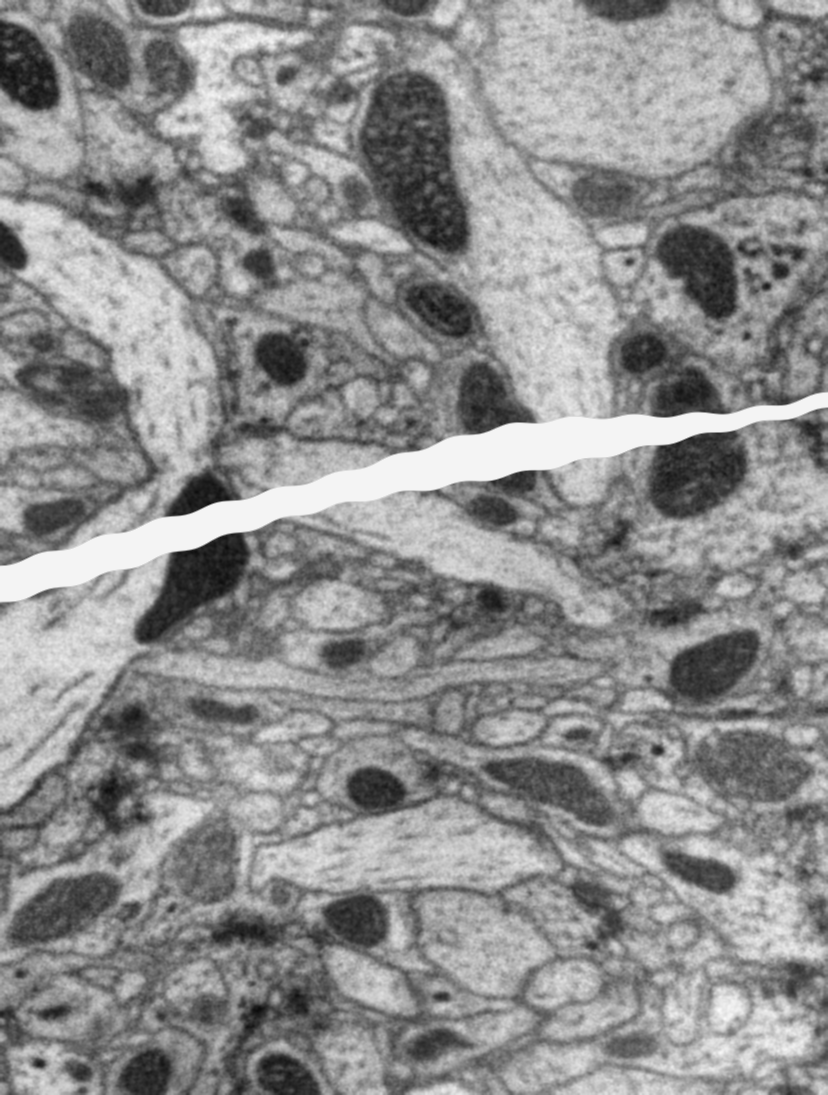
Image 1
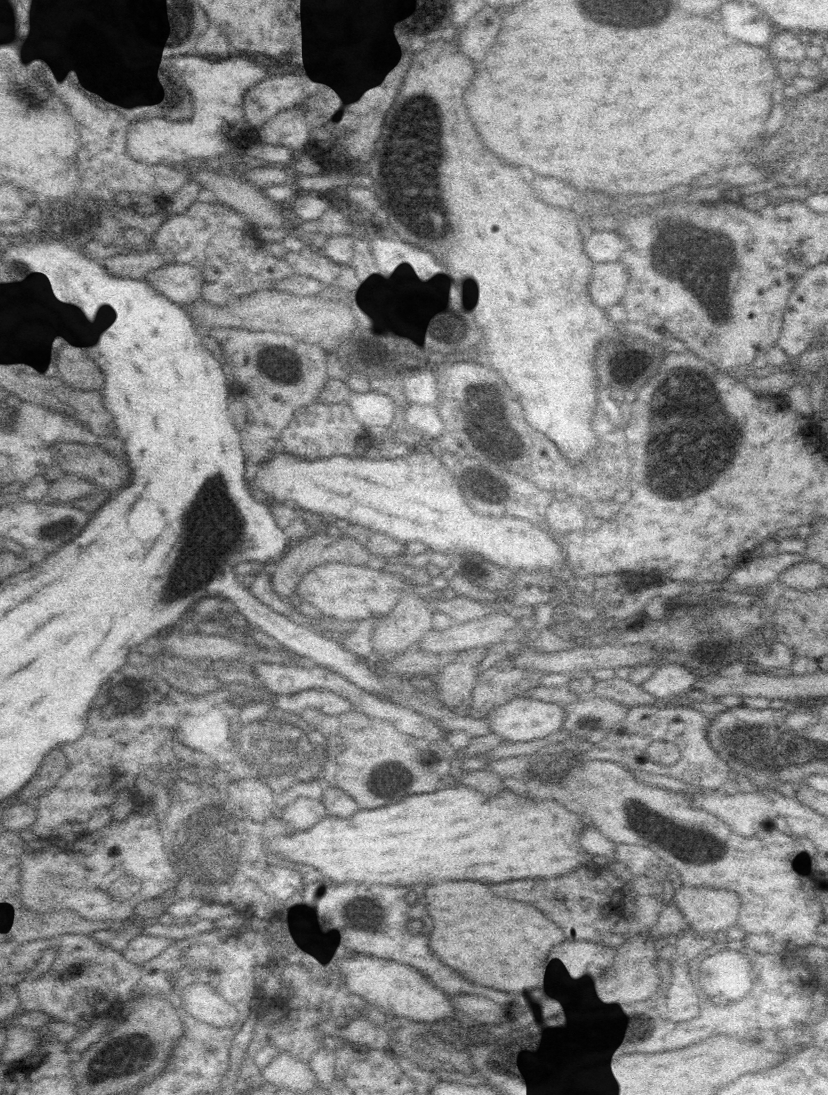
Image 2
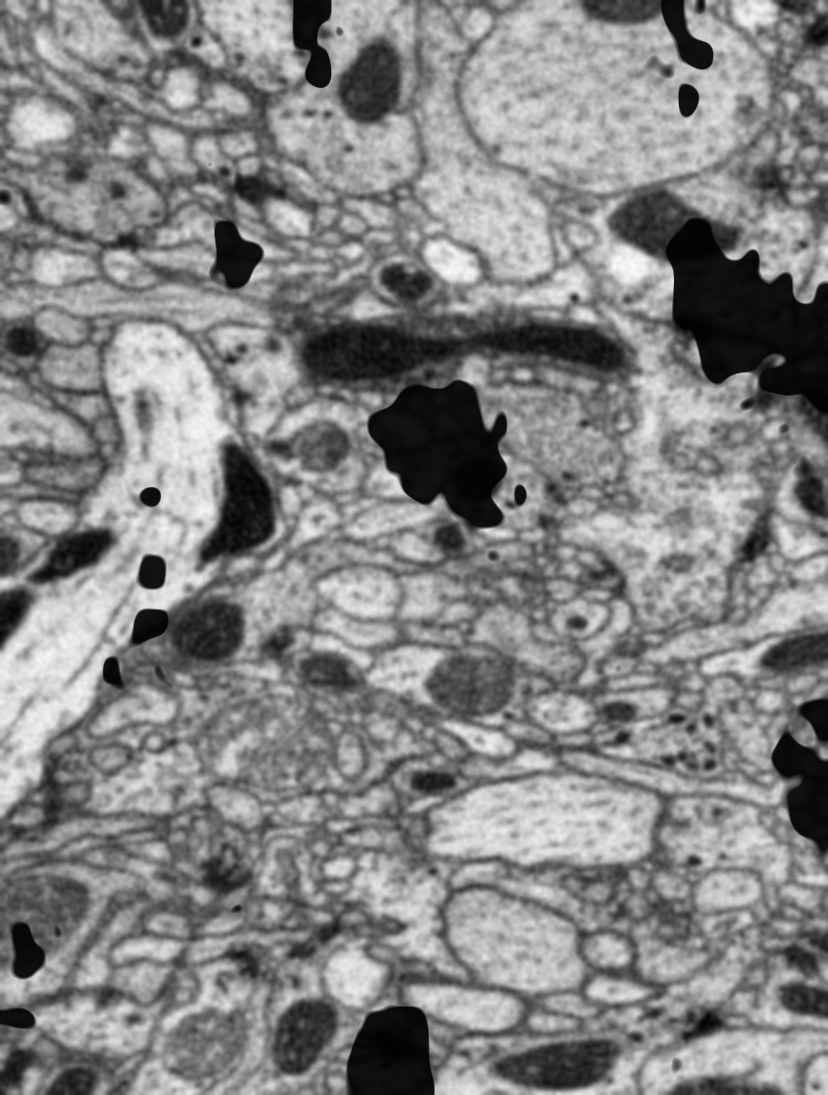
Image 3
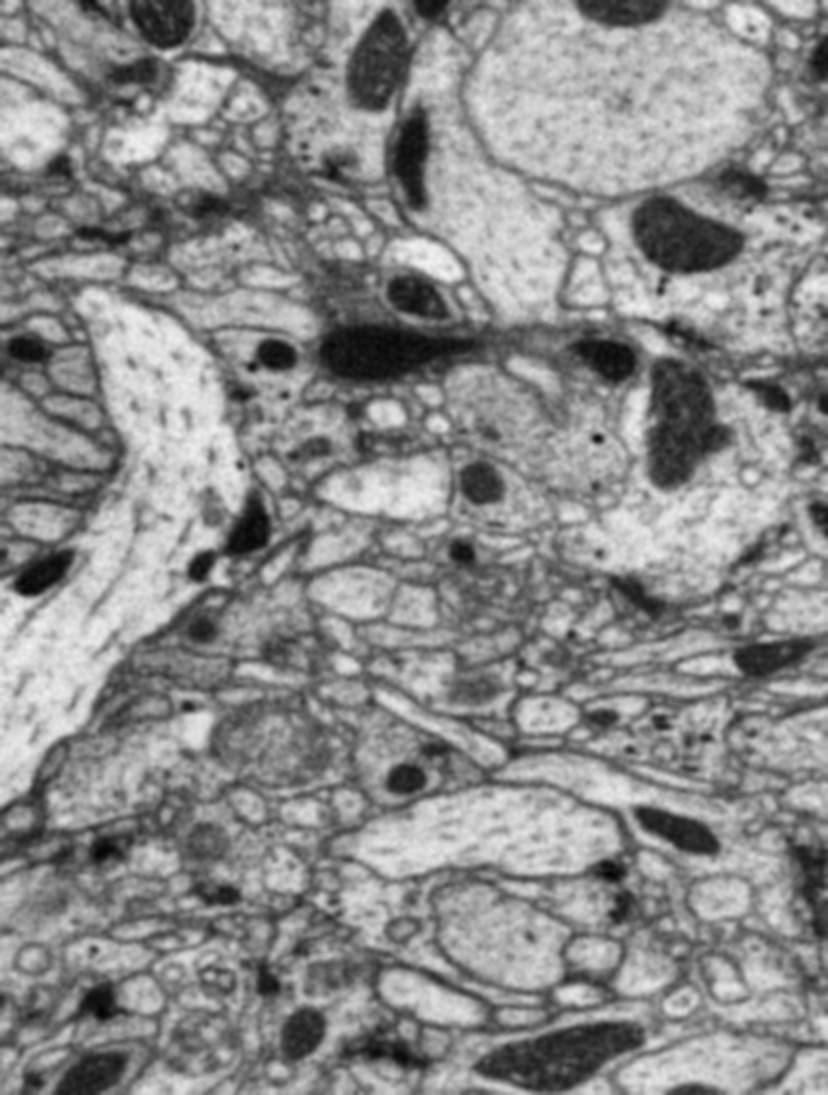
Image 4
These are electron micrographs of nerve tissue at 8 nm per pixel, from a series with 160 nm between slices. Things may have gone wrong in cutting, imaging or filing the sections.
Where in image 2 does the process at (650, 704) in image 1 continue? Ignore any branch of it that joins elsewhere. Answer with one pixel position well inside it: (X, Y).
(673, 681)

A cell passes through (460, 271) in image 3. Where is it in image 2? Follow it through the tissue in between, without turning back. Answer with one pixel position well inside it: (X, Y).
(394, 258)

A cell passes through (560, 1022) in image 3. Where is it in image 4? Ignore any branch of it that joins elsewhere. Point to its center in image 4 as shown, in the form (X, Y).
(516, 1017)

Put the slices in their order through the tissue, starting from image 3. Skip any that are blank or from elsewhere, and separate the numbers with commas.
3, 4, 2, 1

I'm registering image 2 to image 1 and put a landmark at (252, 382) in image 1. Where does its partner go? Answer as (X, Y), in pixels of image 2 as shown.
(255, 397)

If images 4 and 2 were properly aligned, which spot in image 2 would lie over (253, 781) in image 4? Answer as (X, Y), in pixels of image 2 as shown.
(253, 781)

